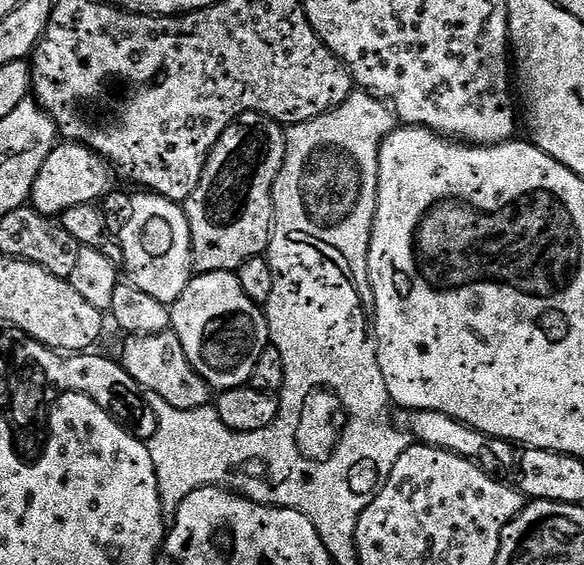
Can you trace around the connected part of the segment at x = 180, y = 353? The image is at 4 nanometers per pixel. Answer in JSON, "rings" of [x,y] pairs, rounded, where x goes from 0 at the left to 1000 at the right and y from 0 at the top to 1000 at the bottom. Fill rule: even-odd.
{"rings":[[[293,584],[277,591],[255,595],[223,595],[211,604],[212,625],[202,630],[216,662],[236,676],[236,683],[248,694],[271,697],[291,719],[307,729],[336,729],[341,722],[354,722],[365,713],[366,688],[342,667],[325,648],[318,634],[318,619],[312,619],[312,605],[305,605],[305,591]]]}

